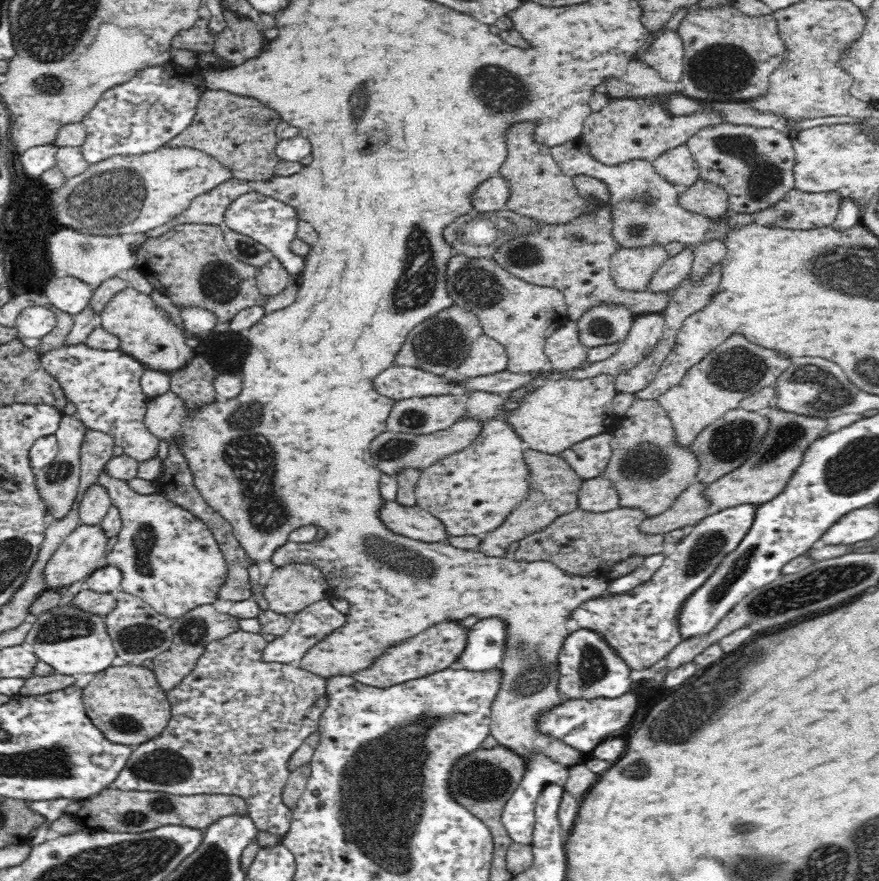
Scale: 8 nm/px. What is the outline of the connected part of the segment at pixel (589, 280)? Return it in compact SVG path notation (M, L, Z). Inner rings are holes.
M586 175L575 176L573 181L580 196L590 202L588 213L570 224L544 223L538 233L514 237L500 246L493 260L522 280L563 292L570 321L578 321L588 308L598 304L625 304L638 315L663 314L671 299L670 290L622 291L611 277L611 257L624 247L613 237L614 217L612 207L608 205L612 194L608 191L608 185Z

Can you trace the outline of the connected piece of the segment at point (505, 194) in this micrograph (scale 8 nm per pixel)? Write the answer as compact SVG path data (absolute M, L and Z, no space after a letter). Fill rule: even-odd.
M496 174L476 188L476 194L472 196L472 205L474 210L480 213L500 211L503 214L508 208L506 204L510 196L512 194L510 194L508 179Z

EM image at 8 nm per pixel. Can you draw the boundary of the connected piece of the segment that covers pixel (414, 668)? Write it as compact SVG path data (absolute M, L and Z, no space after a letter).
M444 621L420 632L412 638L400 640L382 650L382 654L369 668L352 674L360 683L377 688L389 688L396 684L430 676L434 672L454 668L458 657L464 652L469 637L469 628L461 621Z

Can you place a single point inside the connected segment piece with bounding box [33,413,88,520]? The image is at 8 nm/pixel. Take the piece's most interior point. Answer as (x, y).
(58, 482)

